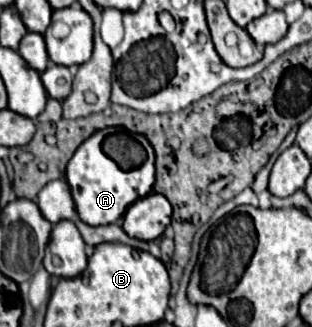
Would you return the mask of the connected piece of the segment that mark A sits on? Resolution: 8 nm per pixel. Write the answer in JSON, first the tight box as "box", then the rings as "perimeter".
{"box":[67,127,155,227],"perimeter":[[[115,127],[97,131],[95,135],[91,135],[87,141],[83,141],[79,145],[75,155],[67,163],[67,183],[71,185],[75,209],[81,217],[81,221],[85,221],[87,225],[93,225],[93,227],[117,223],[131,203],[135,203],[137,199],[143,199],[151,193],[155,183],[155,153],[151,144],[143,135],[135,135],[135,139],[147,153],[143,167],[137,167],[135,171],[119,171],[119,165],[111,157],[103,155],[103,139],[116,132],[117,128]]]}

